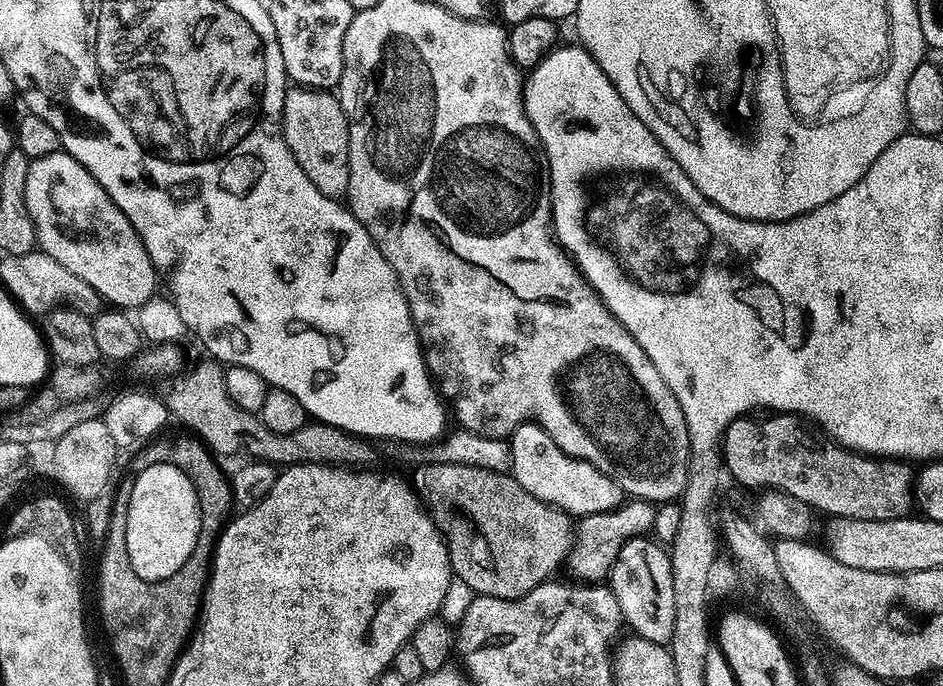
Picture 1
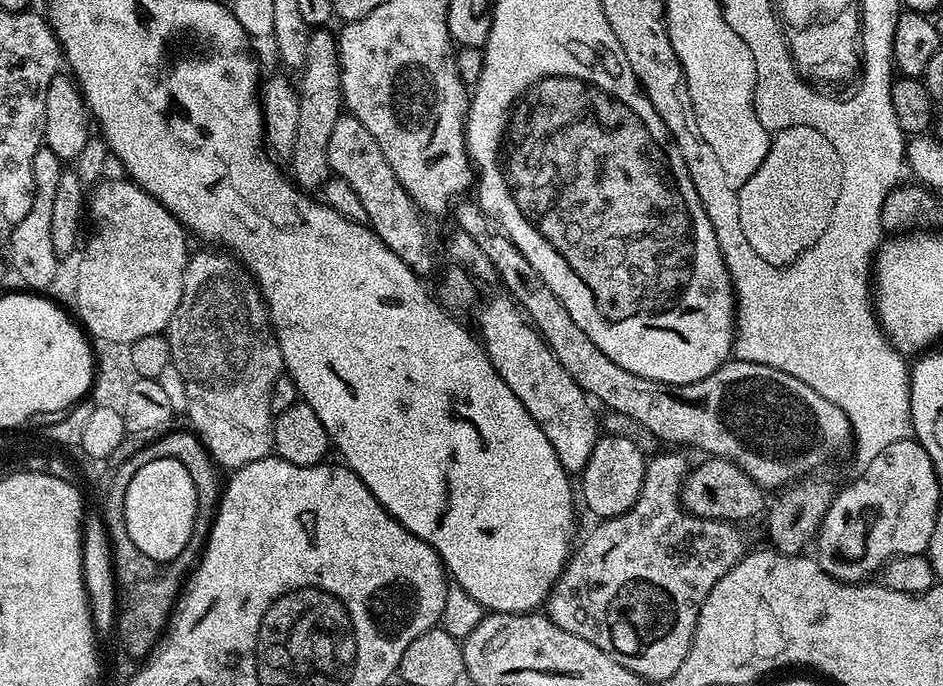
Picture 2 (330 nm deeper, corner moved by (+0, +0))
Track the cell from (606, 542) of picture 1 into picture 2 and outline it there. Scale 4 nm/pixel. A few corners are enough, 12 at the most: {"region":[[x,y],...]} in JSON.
{"region":[[705,459],[682,489],[690,514],[752,520],[759,488],[730,460]]}

